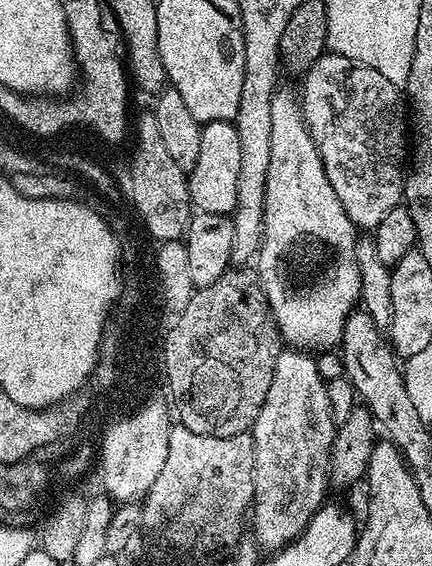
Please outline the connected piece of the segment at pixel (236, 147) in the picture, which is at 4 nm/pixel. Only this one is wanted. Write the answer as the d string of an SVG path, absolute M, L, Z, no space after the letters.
M214 121L200 128L198 161L194 161L188 177L188 198L197 212L231 216L238 201L238 172L242 170L242 149L238 129L232 121Z

